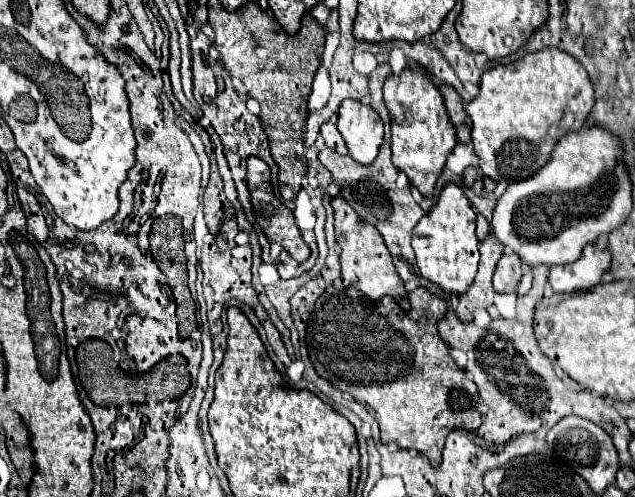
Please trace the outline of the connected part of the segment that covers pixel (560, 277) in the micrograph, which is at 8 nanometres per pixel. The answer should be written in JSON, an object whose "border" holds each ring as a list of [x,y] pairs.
{"border":[[[599,240],[587,244],[581,258],[573,264],[551,266],[549,282],[555,292],[575,292],[581,288],[591,288],[603,280],[611,268],[611,250]]]}

